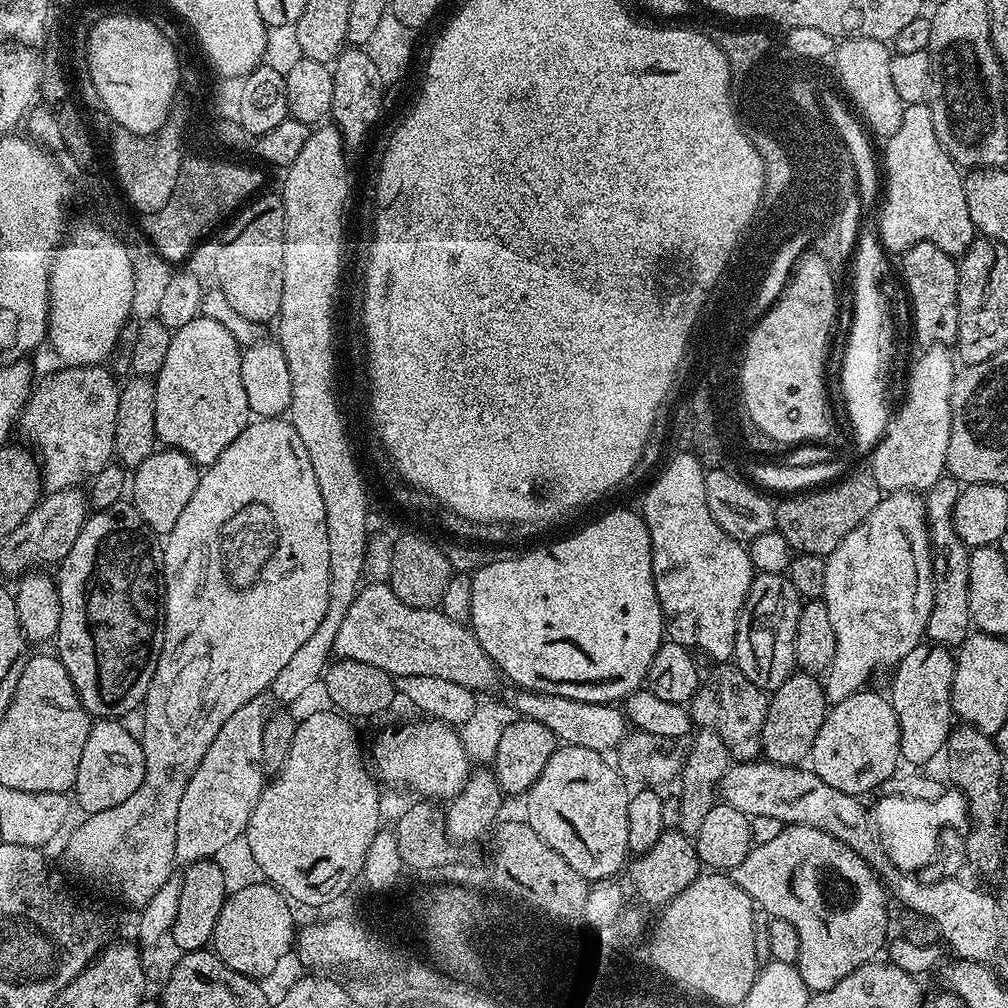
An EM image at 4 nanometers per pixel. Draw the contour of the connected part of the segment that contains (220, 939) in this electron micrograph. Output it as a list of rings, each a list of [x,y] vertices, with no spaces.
[[[267,882],[259,883],[248,884],[237,892],[235,889],[229,895],[222,906],[222,914],[218,914],[210,941],[211,951],[226,962],[230,970],[253,978],[270,975],[287,958],[288,951],[291,948],[293,951],[298,936],[298,924],[292,921],[293,905],[280,889]]]

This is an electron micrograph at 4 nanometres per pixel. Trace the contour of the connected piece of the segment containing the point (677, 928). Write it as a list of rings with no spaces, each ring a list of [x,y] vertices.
[[[712,870],[697,876],[682,894],[678,894],[669,904],[663,905],[660,921],[655,921],[654,931],[650,936],[651,965],[660,964],[665,972],[700,991],[716,996],[718,1000],[731,1004],[732,1001],[744,1000],[754,986],[758,963],[755,958],[753,917],[756,908],[752,899],[732,883],[727,875]]]

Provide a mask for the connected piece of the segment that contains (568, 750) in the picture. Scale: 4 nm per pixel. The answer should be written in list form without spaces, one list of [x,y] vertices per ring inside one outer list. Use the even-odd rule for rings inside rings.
[[[565,744],[557,747],[554,754],[550,754],[550,762],[542,769],[542,774],[538,774],[538,782],[526,794],[528,800],[528,816],[526,823],[582,878],[589,882],[607,880],[615,877],[616,871],[629,859],[630,853],[626,842],[626,810],[628,809],[628,798],[630,795],[629,785],[623,776],[611,763],[607,764],[605,757],[594,750],[585,750],[582,746],[570,746]]]

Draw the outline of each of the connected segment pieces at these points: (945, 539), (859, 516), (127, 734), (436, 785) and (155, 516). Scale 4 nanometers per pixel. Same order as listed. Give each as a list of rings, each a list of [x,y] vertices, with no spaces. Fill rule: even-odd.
[[[947,474],[940,476],[934,486],[930,486],[923,497],[924,512],[928,515],[928,537],[932,543],[932,585],[934,586],[934,598],[932,609],[928,619],[927,639],[934,644],[942,644],[945,648],[955,649],[970,634],[970,562],[968,561],[969,548],[958,538],[954,530],[952,515],[954,514],[954,502],[958,502],[958,494],[961,485],[954,477]]]
[[[871,471],[848,474],[827,486],[785,495],[781,499],[784,501],[776,504],[775,531],[786,538],[793,553],[826,558],[854,526],[861,524],[880,505],[881,499],[880,487]]]
[[[97,719],[86,738],[86,746],[82,746],[82,759],[78,761],[74,789],[74,800],[76,796],[81,813],[110,810],[118,806],[118,802],[126,802],[126,798],[130,798],[130,794],[142,786],[142,778],[146,774],[146,758],[142,754],[142,746],[137,733],[132,733],[120,724],[123,723],[119,719]]]
[[[418,718],[401,728],[388,728],[370,744],[370,764],[385,785],[397,784],[417,792],[417,797],[432,802],[451,801],[458,795],[470,775],[470,759],[463,748],[459,731],[450,724],[431,718]]]
[[[167,446],[150,454],[130,476],[130,503],[138,510],[146,526],[157,537],[164,538],[178,522],[178,517],[198,490],[201,469],[186,454]],[[132,496],[132,497],[131,497]]]

